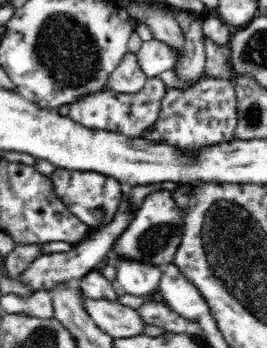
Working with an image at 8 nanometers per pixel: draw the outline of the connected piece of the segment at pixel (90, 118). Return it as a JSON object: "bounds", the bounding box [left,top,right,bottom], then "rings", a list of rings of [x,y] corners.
{"bounds":[68,77,167,138],"rings":[[[148,77],[144,88],[133,94],[120,94],[106,89],[86,96],[69,105],[68,118],[77,124],[96,131],[120,133],[127,137],[140,138],[158,121],[161,104],[167,94],[167,86],[160,77]]]}

